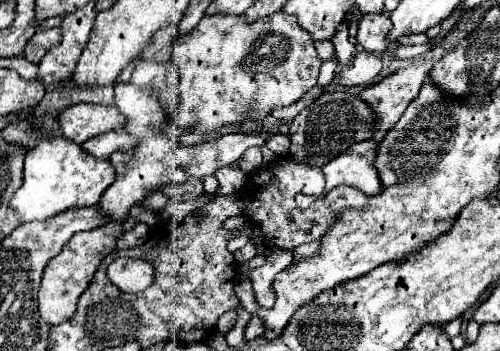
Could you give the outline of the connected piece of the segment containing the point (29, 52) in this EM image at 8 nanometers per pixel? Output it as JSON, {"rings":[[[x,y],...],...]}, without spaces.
{"rings":[[[54,27],[54,29],[42,29],[42,31],[36,31],[30,41],[26,43],[26,49],[24,49],[24,57],[30,61],[30,63],[40,63],[40,57],[44,57],[44,53],[56,45],[56,41],[60,41],[60,29]]]}

